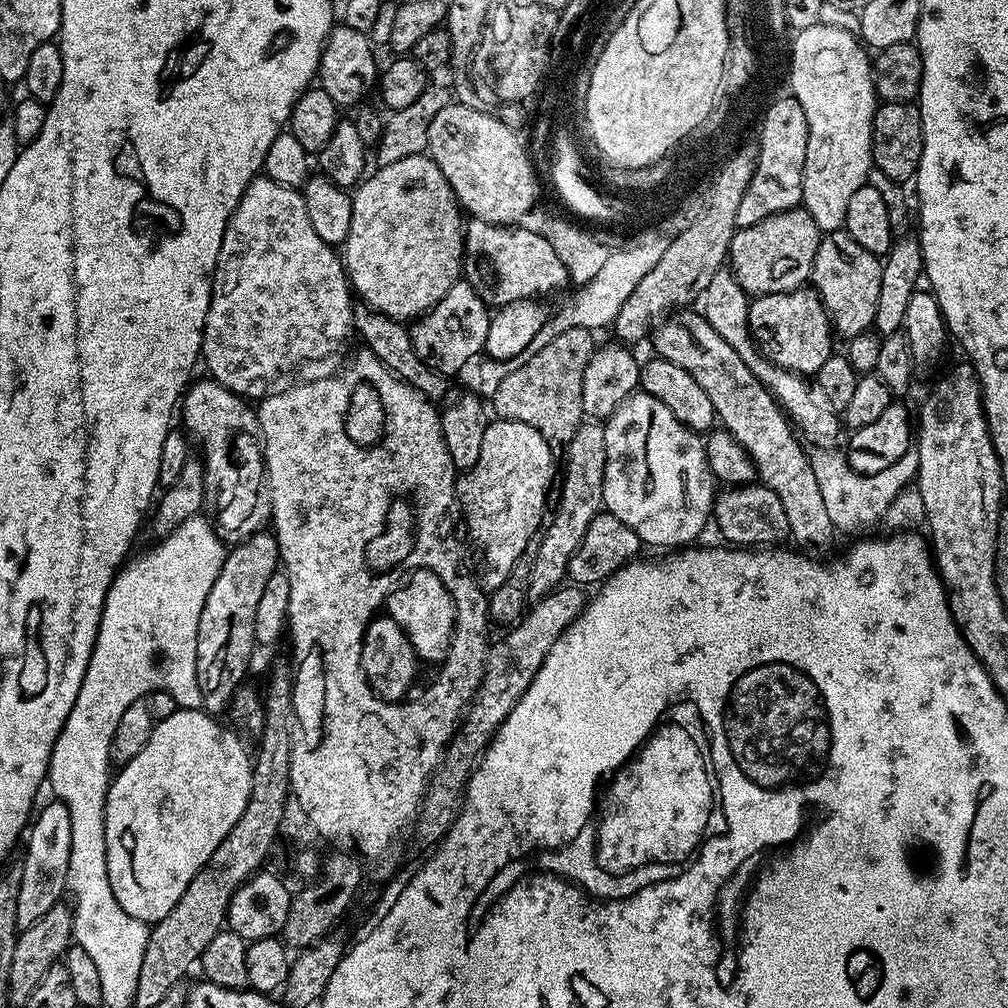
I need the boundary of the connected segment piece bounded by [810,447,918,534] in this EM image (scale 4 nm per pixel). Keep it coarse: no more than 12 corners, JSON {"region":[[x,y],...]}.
{"region":[[813,447],[812,469],[835,531],[889,513],[917,479],[918,454],[859,476],[843,451]]}

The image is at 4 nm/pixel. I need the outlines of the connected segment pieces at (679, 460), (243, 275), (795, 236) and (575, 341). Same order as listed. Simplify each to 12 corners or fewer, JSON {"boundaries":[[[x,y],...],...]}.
{"boundaries":[[[637,390],[604,424],[603,507],[645,545],[710,524],[704,440]],[[257,176],[228,219],[207,375],[259,401],[353,335],[343,259]],[[803,206],[737,228],[732,277],[752,298],[805,287],[820,227]],[[593,333],[559,334],[490,400],[563,449],[585,419]]]}

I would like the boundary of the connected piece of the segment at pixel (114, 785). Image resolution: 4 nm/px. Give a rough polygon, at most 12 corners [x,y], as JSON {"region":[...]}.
{"region":[[177,708],[111,777],[106,870],[157,924],[250,802],[253,757]]}

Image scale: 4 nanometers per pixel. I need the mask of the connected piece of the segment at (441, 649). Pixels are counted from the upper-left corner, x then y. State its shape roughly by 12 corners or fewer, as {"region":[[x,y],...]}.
{"region":[[429,568],[393,588],[386,612],[421,661],[444,659],[455,628],[448,587]]}

